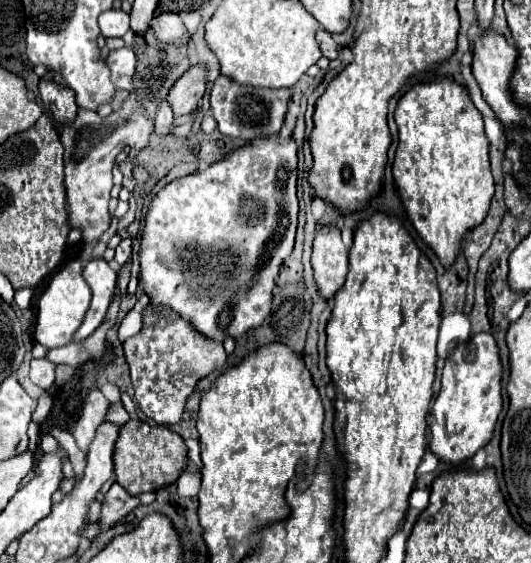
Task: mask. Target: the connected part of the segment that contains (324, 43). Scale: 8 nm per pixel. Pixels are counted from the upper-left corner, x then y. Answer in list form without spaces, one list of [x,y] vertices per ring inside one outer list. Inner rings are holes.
[[[320,29],[316,33],[316,41],[318,41],[318,47],[320,47],[324,57],[328,57],[328,59],[336,59],[338,57],[338,45],[336,45],[336,41],[332,39],[332,35],[328,31]]]

